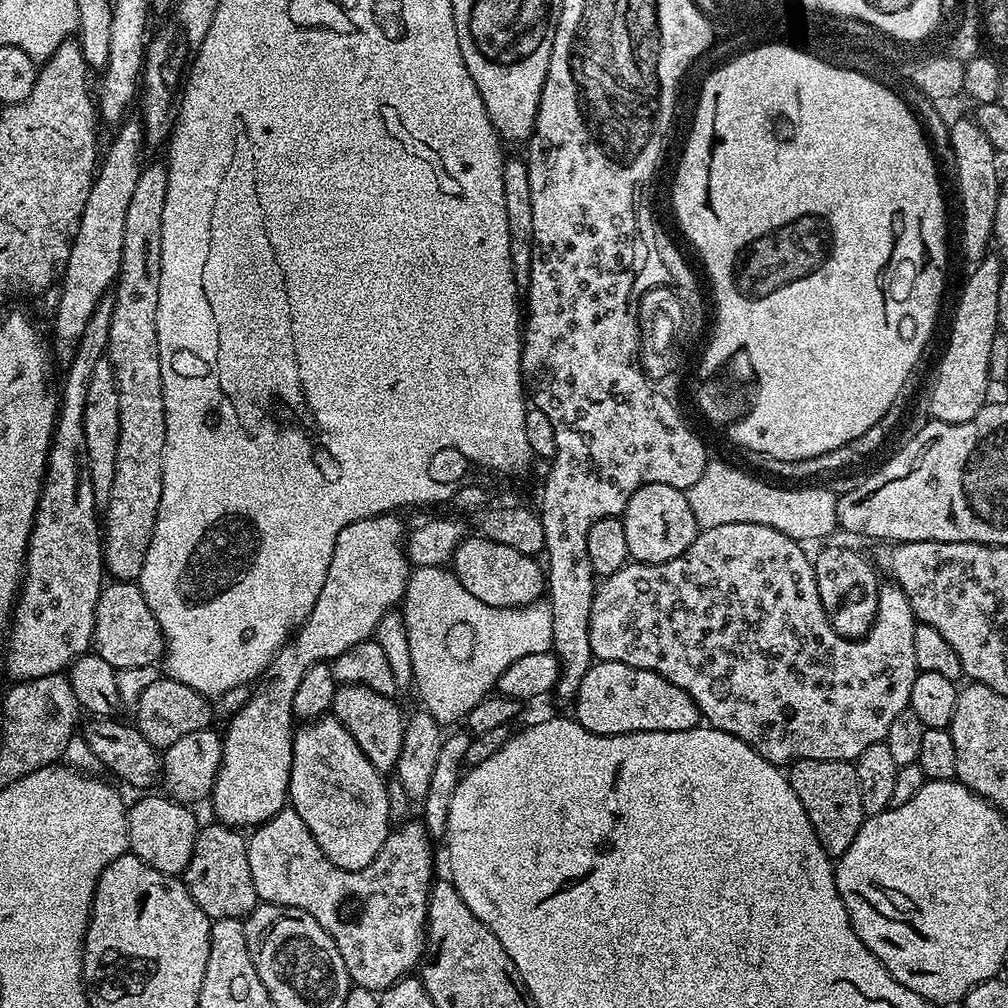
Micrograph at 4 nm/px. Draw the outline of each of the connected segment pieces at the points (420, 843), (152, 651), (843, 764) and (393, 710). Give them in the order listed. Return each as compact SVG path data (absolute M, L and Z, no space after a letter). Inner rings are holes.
M285 806L266 823L259 825L251 833L253 836L247 837L250 878L254 878L257 901L297 908L310 914L310 918L314 918L314 922L318 922L318 926L322 926L322 930L326 930L326 934L330 934L330 938L338 946L346 962L349 981L355 987L365 988L377 994L409 975L415 969L412 967L421 963L426 952L428 894L434 883L433 841L423 823L412 823L397 823L389 831L386 842L382 850L378 850L374 862L370 862L370 866L362 870L353 872L342 870L337 864L330 862L326 854L322 854L318 842L314 842L314 834L310 834L310 826L306 826L302 818L298 818L291 806Z
M105 583L94 614L92 643L95 655L106 658L106 662L110 662L110 666L117 670L147 664L155 665L163 657L164 635L160 632L150 606L146 606L146 598L139 583Z
M806 758L795 760L786 775L794 794L798 794L798 802L802 802L802 810L806 810L806 818L810 818L810 826L814 826L814 834L822 850L830 858L846 854L846 850L850 850L850 842L854 842L854 834L858 834L866 819L862 810L862 793L858 791L855 763L850 760Z
M342 684L337 687L334 702L330 709L350 734L354 734L354 742L362 749L362 754L370 758L370 762L381 774L388 774L395 769L398 758L402 754L402 738L404 737L405 713L400 713L397 701L391 696L378 694L378 690L370 690L370 686L361 684Z

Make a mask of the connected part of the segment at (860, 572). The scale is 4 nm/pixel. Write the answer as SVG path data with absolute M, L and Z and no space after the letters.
M824 548L814 556L814 567L818 598L834 631L847 640L864 637L876 621L878 602L882 595L873 561L869 557L867 560L862 553L855 552L852 548Z

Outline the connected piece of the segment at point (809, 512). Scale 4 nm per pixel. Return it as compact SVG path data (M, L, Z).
M716 458L709 459L702 470L702 478L687 489L686 495L690 510L696 519L697 529L714 526L730 526L734 522L754 522L770 526L791 540L807 542L820 540L832 531L837 531L836 502L837 493L827 492L824 488L806 488L810 486L782 486L775 488L756 476L747 476L740 468L732 464L723 464Z

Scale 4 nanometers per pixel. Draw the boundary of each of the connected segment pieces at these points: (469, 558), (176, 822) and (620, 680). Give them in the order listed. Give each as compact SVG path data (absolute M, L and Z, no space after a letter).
M479 534L469 535L458 545L450 568L458 582L462 582L478 602L486 602L486 606L520 608L523 604L535 604L546 592L546 572L539 559L518 554L518 550L502 546L502 542L485 540Z
M144 794L141 800L136 800L127 805L128 809L128 847L131 855L136 856L142 862L146 862L146 866L154 866L154 870L158 870L167 876L179 877L190 862L190 854L194 854L194 842L196 841L196 833L198 831L198 823L196 824L196 816L191 807L173 800L167 794L159 794L160 796L148 796L152 794Z
M596 660L586 670L574 701L574 719L599 736L627 732L681 732L697 727L702 717L686 690L662 674L626 666L626 662Z

